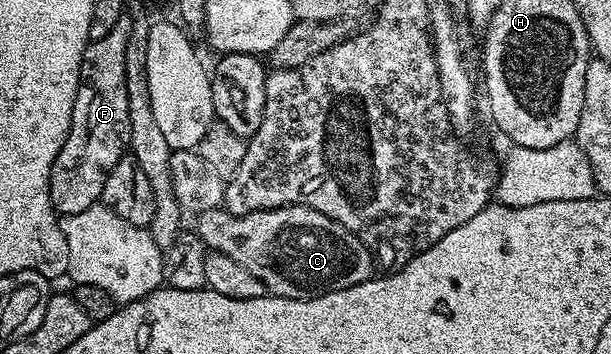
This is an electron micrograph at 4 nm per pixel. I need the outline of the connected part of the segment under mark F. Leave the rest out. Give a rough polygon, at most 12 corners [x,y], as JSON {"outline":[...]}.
{"outline":[[129,16],[86,46],[50,176],[59,215],[99,204],[130,147]]}

